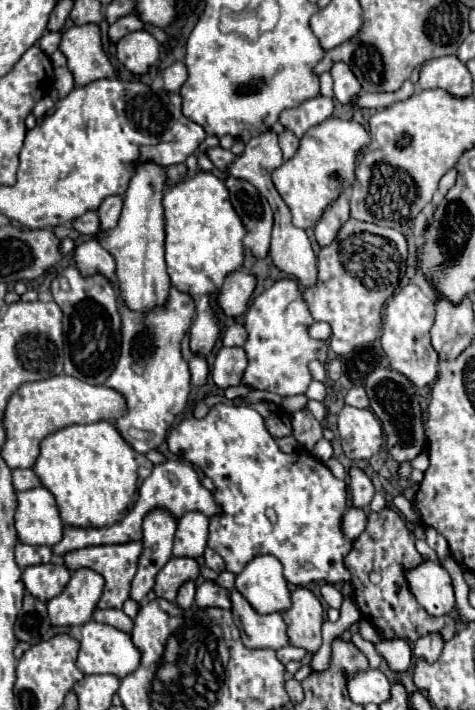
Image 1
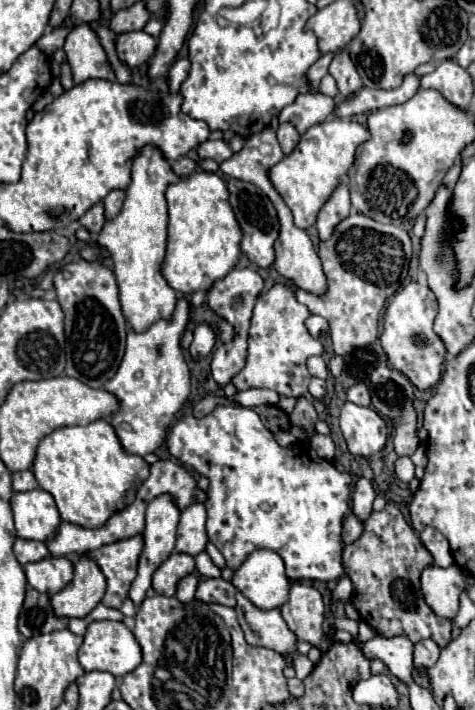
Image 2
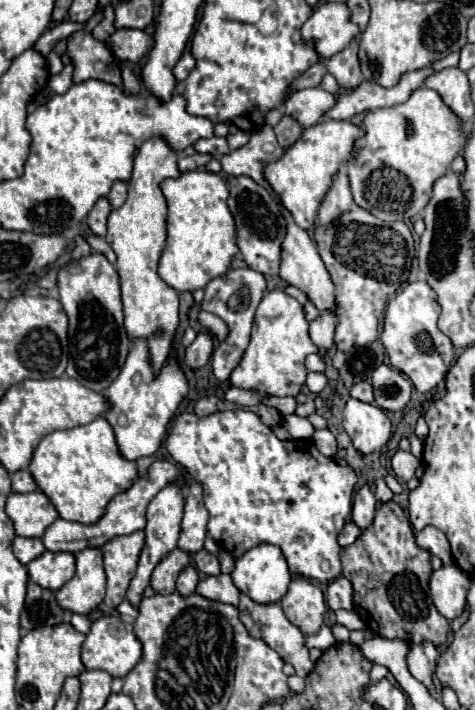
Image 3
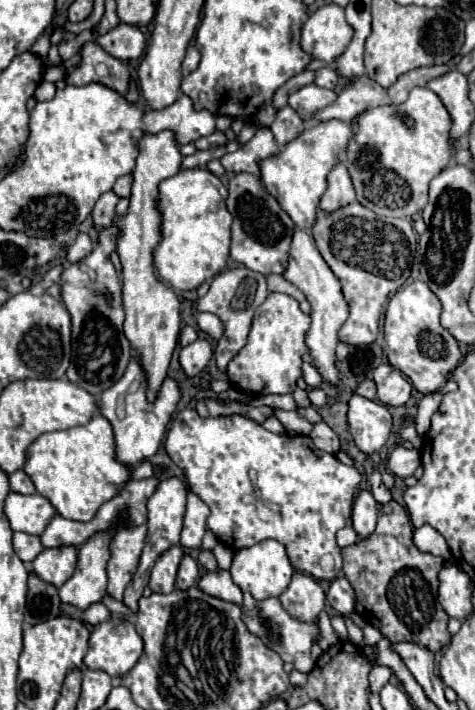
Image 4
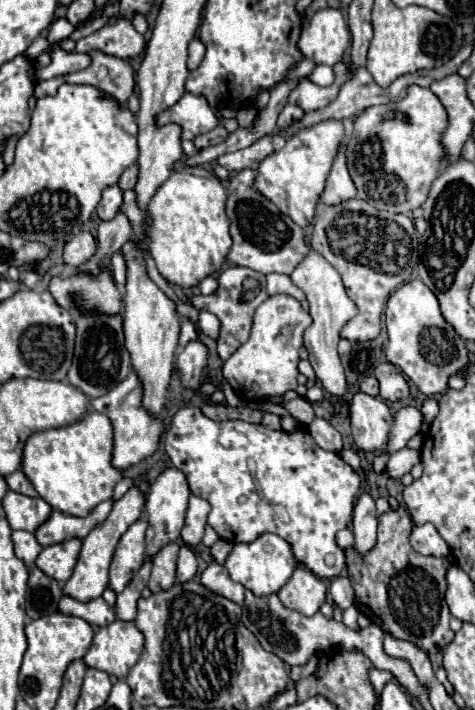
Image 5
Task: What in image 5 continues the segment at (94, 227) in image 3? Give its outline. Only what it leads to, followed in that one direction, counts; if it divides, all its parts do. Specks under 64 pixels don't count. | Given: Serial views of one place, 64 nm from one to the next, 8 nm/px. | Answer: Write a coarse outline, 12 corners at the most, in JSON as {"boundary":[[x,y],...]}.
{"boundary":[[110,186],[96,208],[100,220],[112,220],[122,204],[122,190]]}

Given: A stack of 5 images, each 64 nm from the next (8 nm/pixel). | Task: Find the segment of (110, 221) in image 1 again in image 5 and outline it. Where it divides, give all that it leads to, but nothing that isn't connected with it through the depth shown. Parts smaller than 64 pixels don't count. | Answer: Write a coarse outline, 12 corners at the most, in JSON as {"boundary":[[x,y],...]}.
{"boundary":[[138,166],[120,176],[118,186],[126,192],[138,180]]}

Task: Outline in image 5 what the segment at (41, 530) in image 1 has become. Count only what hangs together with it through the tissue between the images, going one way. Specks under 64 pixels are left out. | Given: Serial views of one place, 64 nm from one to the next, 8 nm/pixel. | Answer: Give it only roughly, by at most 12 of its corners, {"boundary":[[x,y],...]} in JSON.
{"boundary":[[10,490],[4,512],[12,530],[36,532],[52,514],[42,498]]}

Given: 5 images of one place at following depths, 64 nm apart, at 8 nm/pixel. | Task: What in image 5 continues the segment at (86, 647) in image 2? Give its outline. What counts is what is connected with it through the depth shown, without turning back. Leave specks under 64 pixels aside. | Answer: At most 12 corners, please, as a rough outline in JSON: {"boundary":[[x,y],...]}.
{"boundary":[[114,620],[92,640],[86,666],[124,678],[144,648],[134,622]]}

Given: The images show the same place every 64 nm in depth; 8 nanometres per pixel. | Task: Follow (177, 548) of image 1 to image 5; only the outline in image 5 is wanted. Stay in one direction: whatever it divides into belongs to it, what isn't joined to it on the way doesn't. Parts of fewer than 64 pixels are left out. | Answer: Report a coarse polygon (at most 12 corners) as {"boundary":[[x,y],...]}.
{"boundary":[[190,496],[182,542],[200,544],[210,504]]}

